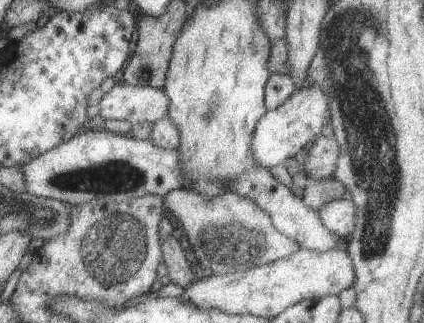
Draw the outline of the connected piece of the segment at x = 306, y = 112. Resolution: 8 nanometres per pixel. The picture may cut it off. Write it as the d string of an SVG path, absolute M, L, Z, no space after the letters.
M310 82L307 87L298 87L293 95L277 109L267 110L267 113L259 119L253 139L251 139L251 153L257 165L263 168L274 168L285 164L287 159L295 158L302 149L308 149L310 145L321 136L324 125L331 123L329 113L329 93L321 89L319 83Z

